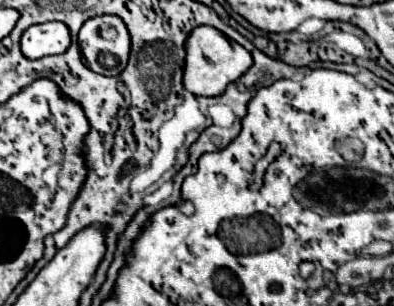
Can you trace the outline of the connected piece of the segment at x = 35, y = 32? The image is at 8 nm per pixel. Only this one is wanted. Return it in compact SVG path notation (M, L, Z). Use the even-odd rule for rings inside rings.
M59 21L33 25L21 37L21 49L27 59L59 55L59 53L65 53L69 45L71 45L69 27Z

